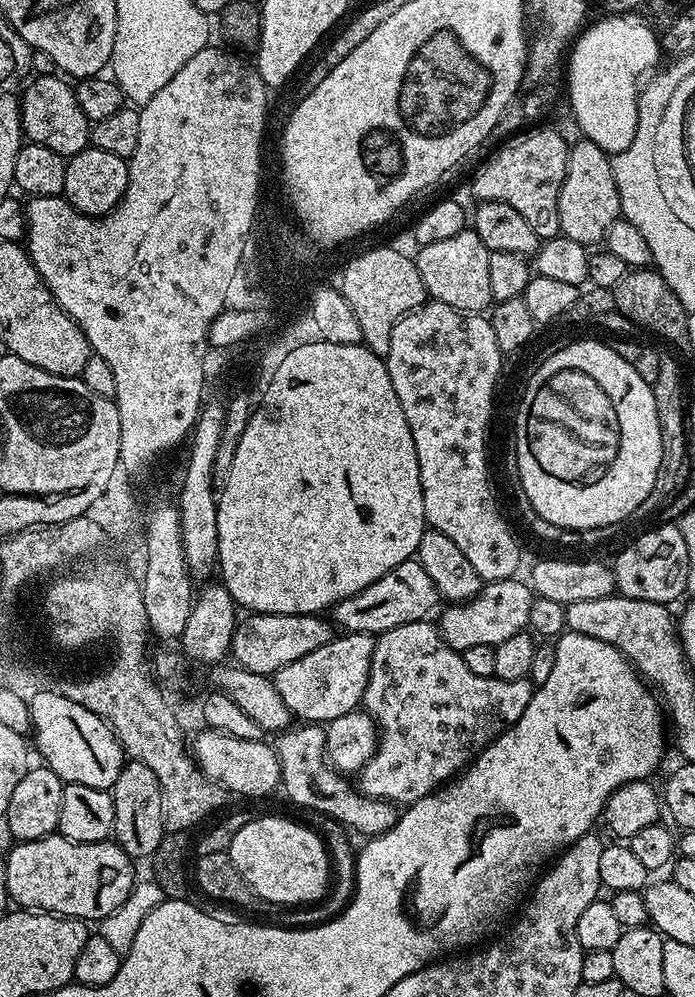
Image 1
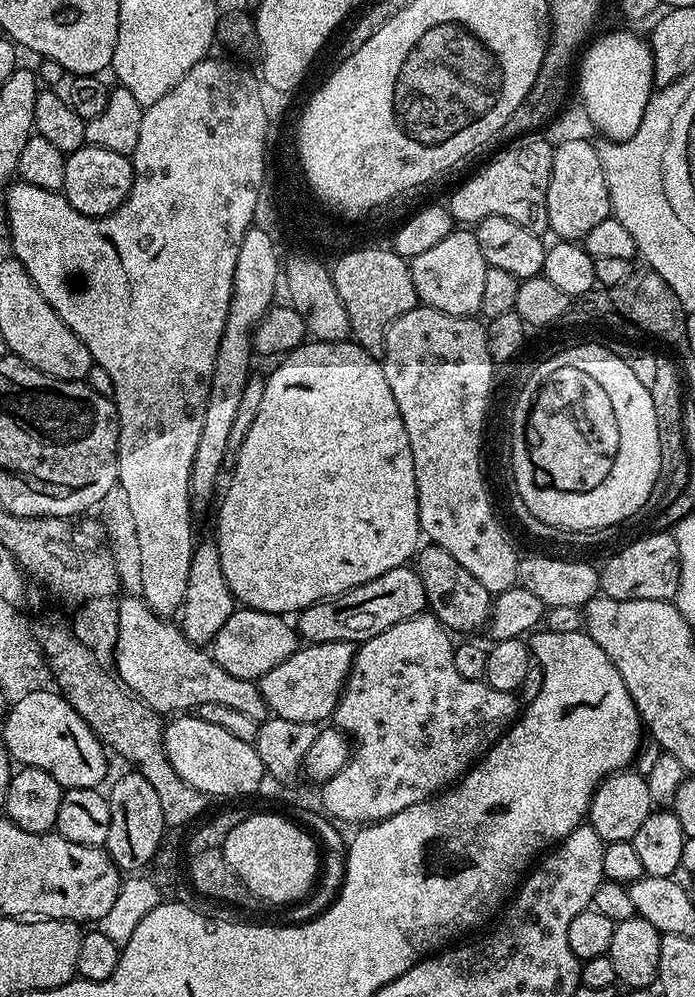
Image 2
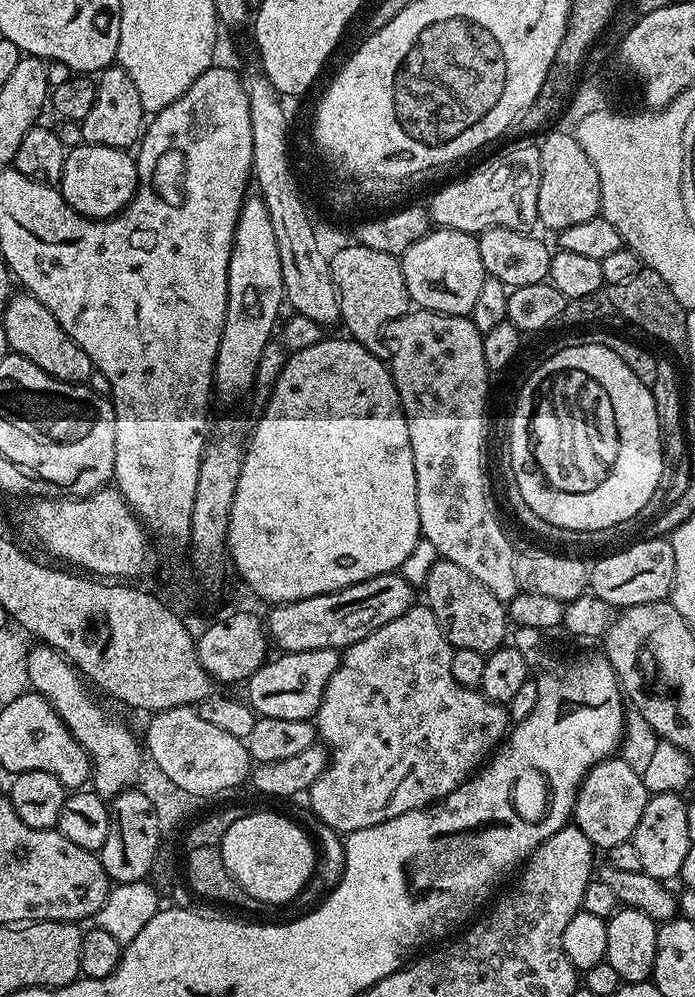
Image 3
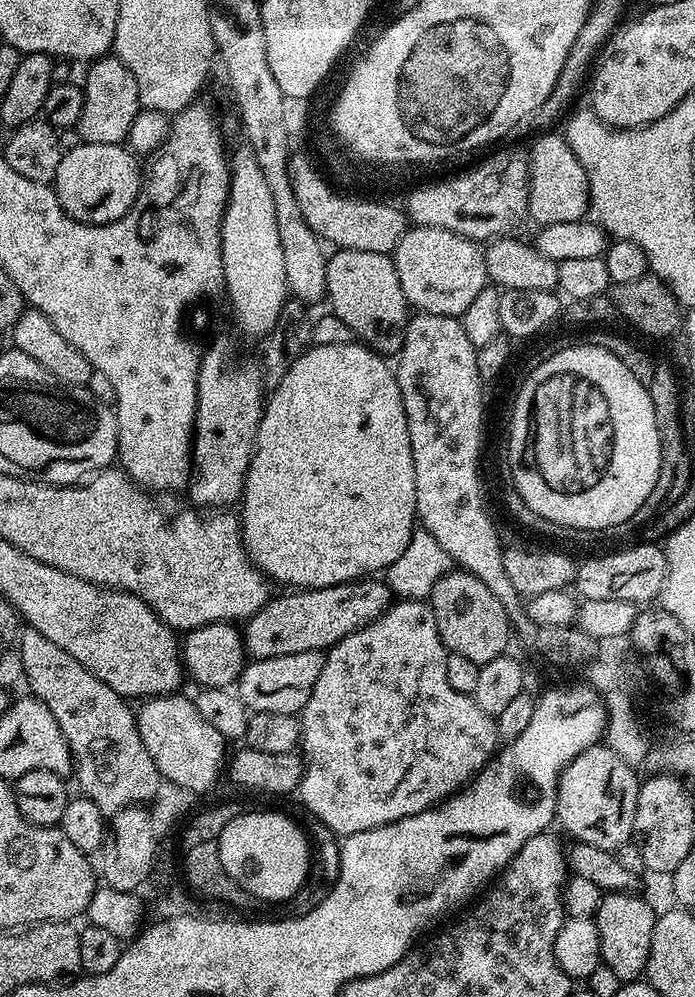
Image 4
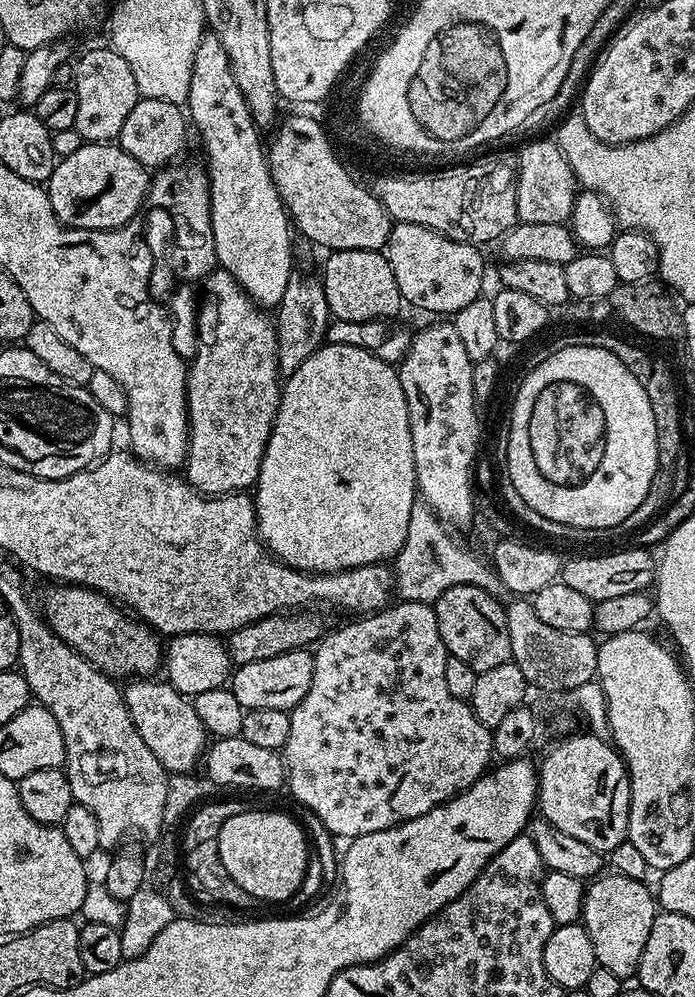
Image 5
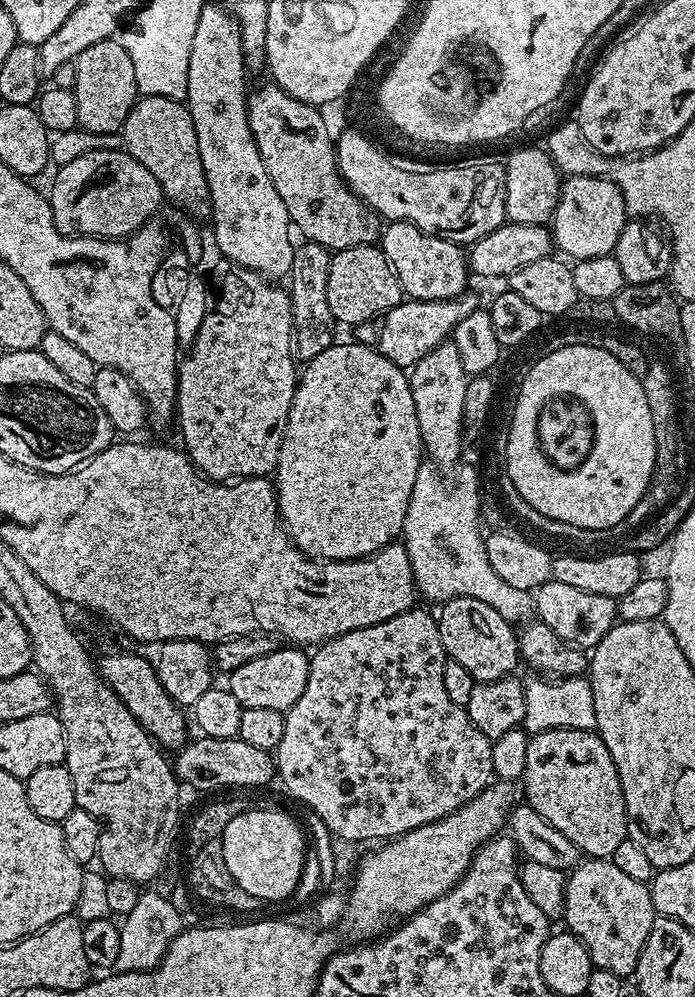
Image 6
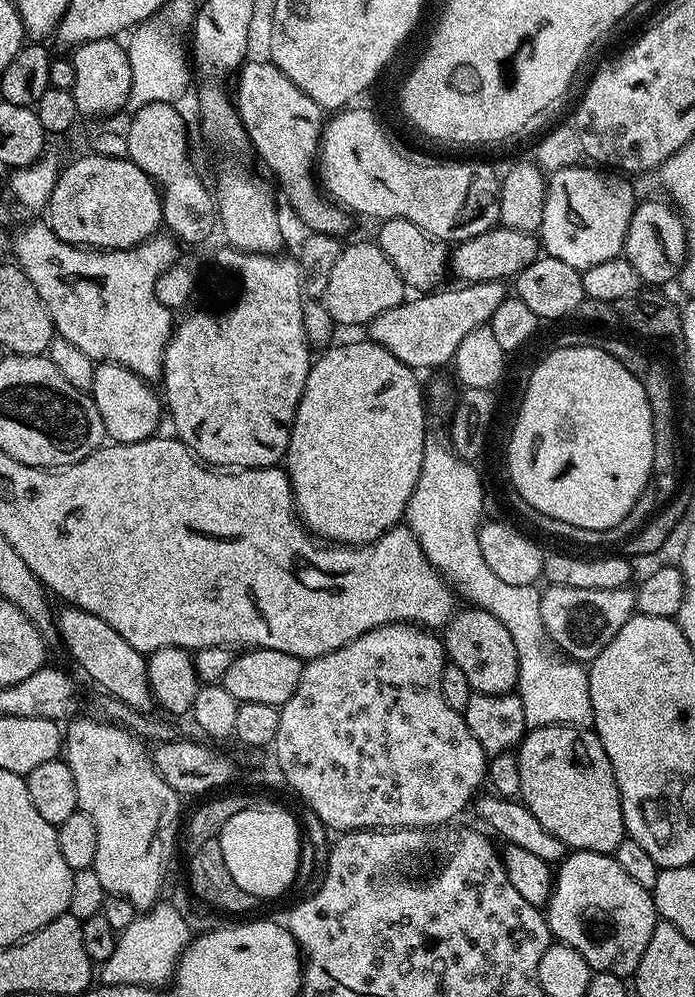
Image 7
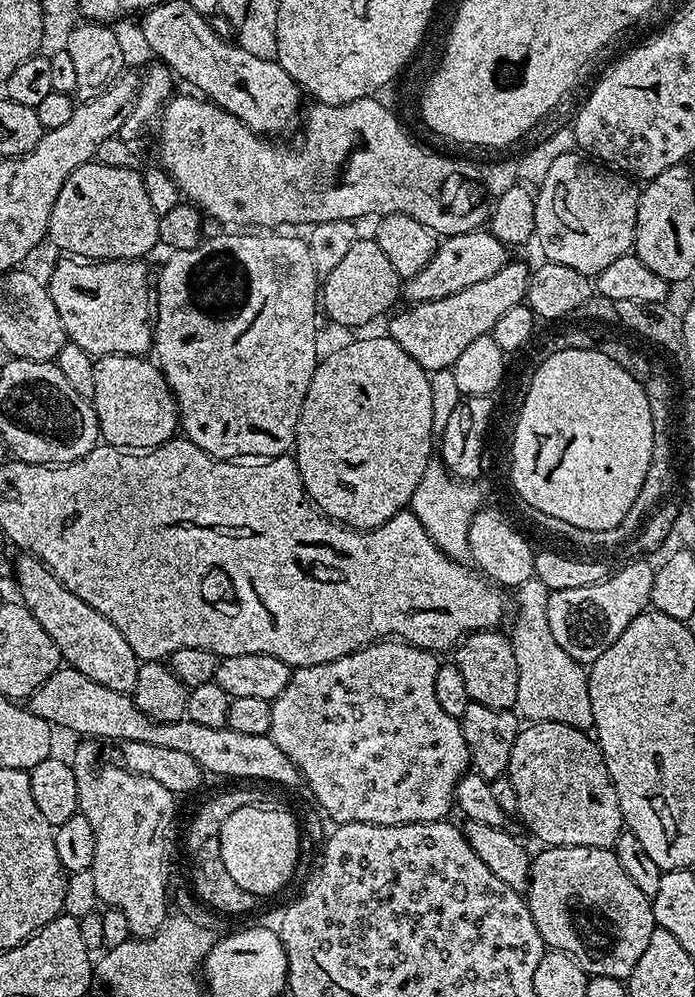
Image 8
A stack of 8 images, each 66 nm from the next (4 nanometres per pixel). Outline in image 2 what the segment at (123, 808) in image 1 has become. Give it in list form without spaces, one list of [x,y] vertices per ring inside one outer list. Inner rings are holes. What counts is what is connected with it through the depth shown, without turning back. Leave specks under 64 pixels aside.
[[[128,770],[125,776],[111,781],[112,789],[107,789],[110,806],[110,834],[106,851],[108,857],[124,874],[136,874],[151,865],[155,852],[166,831],[162,802],[158,802],[158,790],[138,770]]]

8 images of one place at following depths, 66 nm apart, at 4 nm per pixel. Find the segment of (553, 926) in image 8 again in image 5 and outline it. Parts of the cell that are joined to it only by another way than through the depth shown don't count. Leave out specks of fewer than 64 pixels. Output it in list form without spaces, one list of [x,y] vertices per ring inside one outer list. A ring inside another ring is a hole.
[[[601,874],[584,889],[584,905],[580,920],[586,934],[590,934],[590,942],[594,942],[594,954],[597,965],[622,978],[635,977],[638,962],[642,962],[642,950],[646,947],[646,938],[650,938],[650,926],[654,926],[654,918],[658,911],[658,901],[653,889],[643,880],[626,878],[615,874]]]

